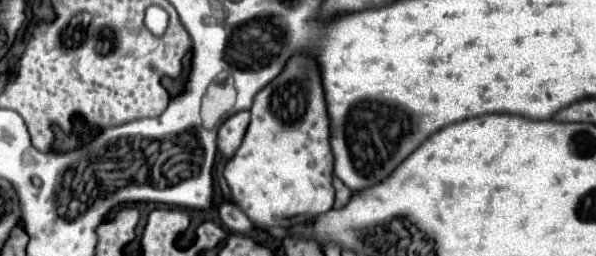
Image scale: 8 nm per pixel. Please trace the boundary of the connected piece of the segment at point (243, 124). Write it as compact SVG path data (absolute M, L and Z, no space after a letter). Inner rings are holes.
M237 112L229 116L217 130L217 152L223 158L231 158L239 148L245 130L249 126L249 112Z

